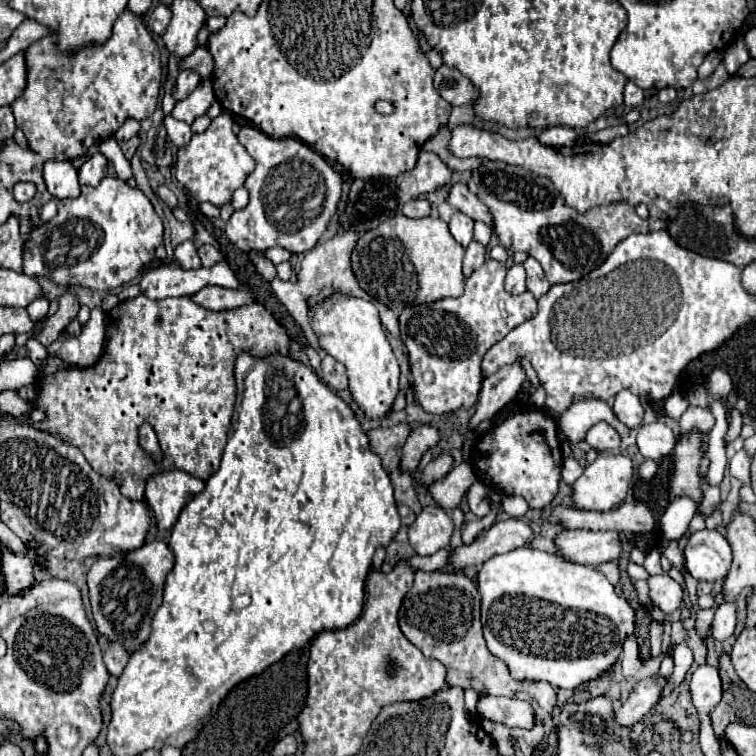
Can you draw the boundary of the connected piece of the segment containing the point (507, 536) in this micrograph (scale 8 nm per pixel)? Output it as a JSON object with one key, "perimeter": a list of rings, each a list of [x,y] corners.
{"perimeter":[[[507,519],[497,521],[491,525],[489,531],[483,531],[475,537],[473,543],[461,545],[455,551],[449,551],[447,565],[441,571],[465,571],[469,567],[481,567],[487,559],[513,551],[531,543],[533,531],[529,523],[521,519]]]}

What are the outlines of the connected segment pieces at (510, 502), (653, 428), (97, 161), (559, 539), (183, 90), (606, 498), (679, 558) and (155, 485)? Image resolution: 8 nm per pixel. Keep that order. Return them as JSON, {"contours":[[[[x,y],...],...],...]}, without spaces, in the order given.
{"contours":[[[[511,495],[505,497],[501,501],[501,505],[503,505],[503,511],[509,513],[511,517],[523,517],[527,513],[527,509],[529,509],[529,505],[527,505],[525,499],[519,499],[519,497],[517,499],[511,499]]],[[[653,421],[649,425],[641,425],[641,429],[637,433],[637,447],[645,459],[659,461],[661,457],[665,457],[673,451],[675,439],[677,437],[665,423]]],[[[97,153],[93,157],[89,157],[81,169],[79,169],[79,183],[85,183],[85,185],[99,185],[107,175],[107,159]]],[[[561,531],[555,537],[555,545],[559,549],[559,557],[573,563],[601,565],[607,561],[615,561],[621,553],[621,541],[617,531]]],[[[189,69],[181,71],[179,77],[177,77],[177,85],[175,85],[175,89],[173,89],[175,99],[177,99],[177,101],[179,101],[179,99],[185,99],[191,91],[195,91],[195,87],[199,85],[199,81],[201,81],[201,75],[199,75],[199,73],[189,71]]],[[[599,453],[597,461],[585,467],[583,475],[571,485],[571,503],[577,509],[587,509],[587,511],[609,511],[617,505],[623,503],[627,489],[629,489],[629,479],[633,475],[633,465],[631,459],[625,455],[603,455]]],[[[670,541],[668,546],[662,552],[669,561],[679,570],[683,570],[683,554],[678,547],[677,541]]],[[[167,471],[147,481],[145,499],[155,515],[159,529],[171,529],[181,509],[197,495],[205,483],[185,471]]]]}

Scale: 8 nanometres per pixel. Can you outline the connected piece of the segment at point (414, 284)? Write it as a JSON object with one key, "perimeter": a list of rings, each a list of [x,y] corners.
{"perimeter":[[[395,215],[359,237],[351,253],[351,267],[365,293],[387,305],[391,311],[403,311],[413,305],[461,297],[465,287],[465,277],[461,273],[463,255],[465,249],[453,241],[443,219],[411,219]]]}

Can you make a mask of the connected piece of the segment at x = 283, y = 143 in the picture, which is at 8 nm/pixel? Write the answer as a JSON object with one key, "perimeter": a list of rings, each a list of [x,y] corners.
{"perimeter":[[[245,125],[239,131],[239,141],[257,165],[245,181],[245,189],[249,191],[247,207],[235,211],[227,221],[225,233],[231,243],[245,253],[277,245],[291,253],[313,249],[335,215],[335,207],[341,197],[341,177],[333,171],[325,157],[295,137],[273,139],[257,127]]]}

